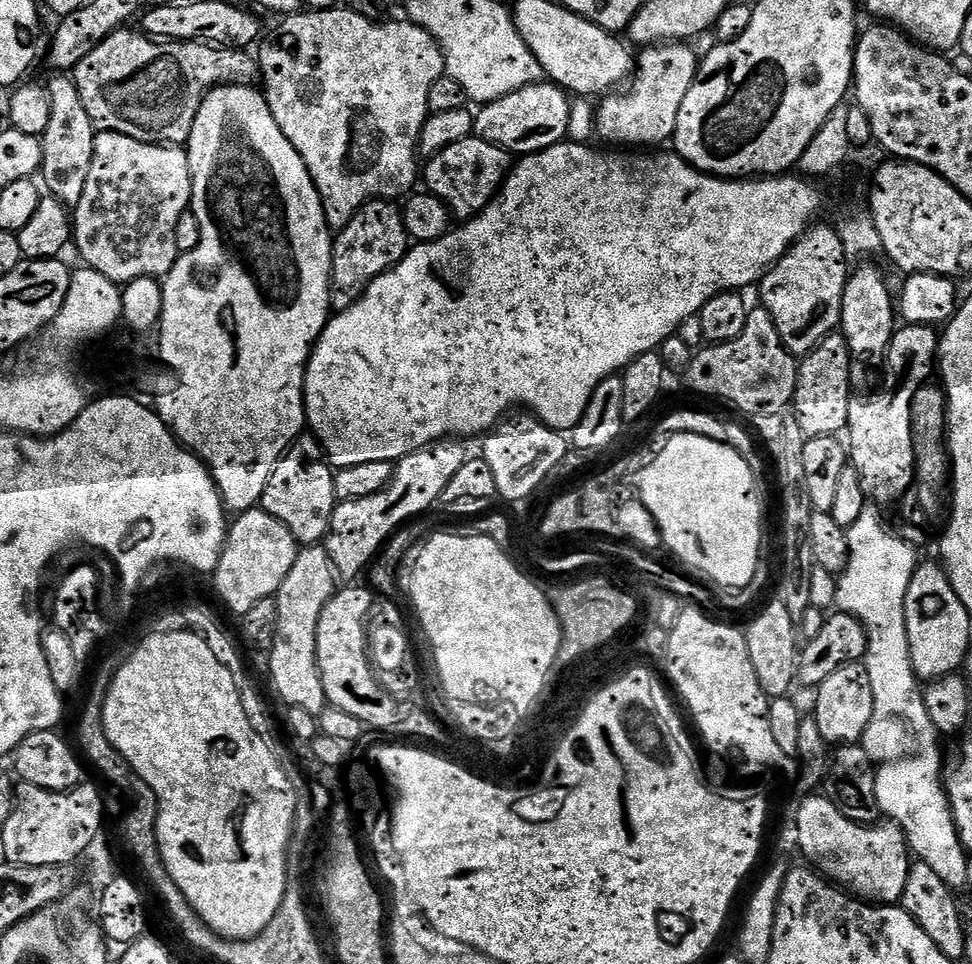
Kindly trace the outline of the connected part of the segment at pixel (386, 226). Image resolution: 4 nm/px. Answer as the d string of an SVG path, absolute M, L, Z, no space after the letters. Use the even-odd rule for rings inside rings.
M391 199L370 200L356 211L346 227L335 233L332 241L332 306L345 312L370 282L399 262L407 254L410 241L404 225L404 213Z

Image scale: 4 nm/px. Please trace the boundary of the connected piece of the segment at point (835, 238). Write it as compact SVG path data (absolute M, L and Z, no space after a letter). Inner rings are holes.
M819 224L809 227L784 257L769 267L758 284L759 303L768 311L770 318L774 318L774 326L778 326L782 342L797 358L810 354L822 338L839 329L842 294L850 275L850 261L844 253L839 231Z

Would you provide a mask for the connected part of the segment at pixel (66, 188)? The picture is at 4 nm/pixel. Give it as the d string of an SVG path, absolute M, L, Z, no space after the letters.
M56 74L52 81L47 81L46 87L50 94L50 123L46 126L44 135L40 137L42 162L39 175L44 176L42 184L47 195L65 204L69 210L75 210L78 202L82 202L82 190L86 190L86 178L90 175L90 162L94 162L94 142L98 130L94 122L90 122L90 114L86 114L86 106L82 106L82 94L78 94L78 86L71 75Z

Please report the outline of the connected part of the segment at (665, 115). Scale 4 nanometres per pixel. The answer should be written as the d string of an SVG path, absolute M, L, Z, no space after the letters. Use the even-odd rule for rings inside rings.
M663 42L653 44L651 46L645 47L643 49L644 52L641 56L637 55L634 60L634 75L631 77L630 83L627 85L628 92L624 92L625 90L616 90L611 94L605 95L603 99L599 101L601 104L598 104L596 108L596 130L595 135L597 137L601 136L602 139L605 140L605 145L608 146L624 146L620 144L656 144L652 146L664 146L664 144L673 139L676 134L676 127L678 126L678 110L682 110L682 102L686 99L686 94L690 94L690 86L696 81L696 73L698 71L698 55L696 56L696 52L692 49L693 45L688 42Z

